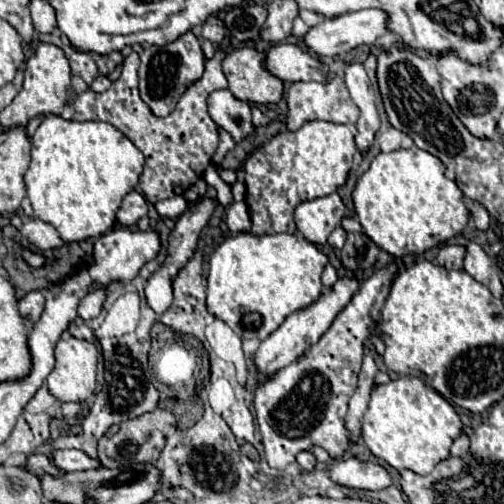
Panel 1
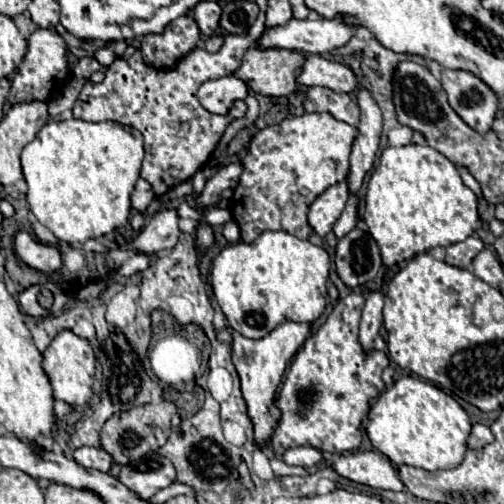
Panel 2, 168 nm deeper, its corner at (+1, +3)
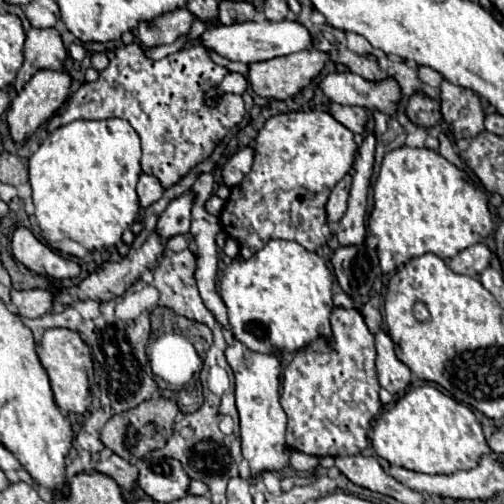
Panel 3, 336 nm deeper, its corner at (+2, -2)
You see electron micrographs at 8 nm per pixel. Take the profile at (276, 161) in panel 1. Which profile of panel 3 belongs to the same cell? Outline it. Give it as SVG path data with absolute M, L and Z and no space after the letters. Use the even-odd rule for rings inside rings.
M292 111L270 117L256 137L252 171L238 187L230 189L230 199L220 213L224 233L234 237L240 245L240 257L252 257L258 249L262 249L262 245L266 245L268 239L290 239L308 251L324 245L330 239L324 205L330 189L352 169L356 149L358 145L354 141L354 133L326 111Z

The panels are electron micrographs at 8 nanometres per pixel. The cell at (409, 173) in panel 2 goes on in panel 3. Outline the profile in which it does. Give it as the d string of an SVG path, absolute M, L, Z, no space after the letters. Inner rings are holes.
M400 147L386 153L382 161L374 183L374 209L368 227L378 239L380 267L384 261L392 261L396 269L400 263L424 253L450 259L462 249L484 241L494 223L484 191L472 183L466 171L460 171L432 149Z

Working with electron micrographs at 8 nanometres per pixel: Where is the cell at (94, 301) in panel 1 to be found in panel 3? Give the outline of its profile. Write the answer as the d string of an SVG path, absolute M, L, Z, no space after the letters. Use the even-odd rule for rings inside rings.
M186 233L186 235L178 235L178 237L172 237L170 241L164 243L164 251L182 251L182 249L188 247L188 241L190 241L190 239L192 239L190 233Z

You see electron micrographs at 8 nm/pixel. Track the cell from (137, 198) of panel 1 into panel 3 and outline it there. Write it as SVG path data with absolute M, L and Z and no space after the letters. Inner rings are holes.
M146 173L140 175L140 181L138 181L140 207L150 207L154 201L158 201L162 197L162 193L164 193L164 189L162 189L162 185L158 185L156 177L150 177Z

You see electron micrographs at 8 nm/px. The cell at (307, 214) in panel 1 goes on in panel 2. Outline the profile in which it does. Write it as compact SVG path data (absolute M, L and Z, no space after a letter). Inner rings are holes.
M339 182L333 184L331 188L327 188L309 208L309 224L313 226L315 234L325 236L327 232L331 232L335 220L341 216L345 204L347 204L347 182Z

